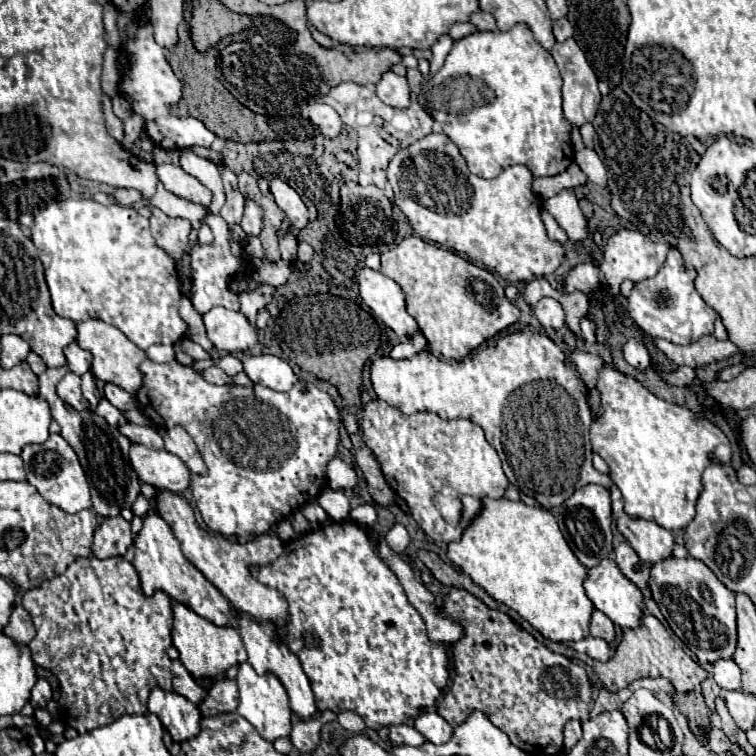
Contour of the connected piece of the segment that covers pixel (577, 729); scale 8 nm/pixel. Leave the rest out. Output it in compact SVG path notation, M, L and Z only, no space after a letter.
M572 719L565 725L565 751L573 749L575 743L582 737L582 726L580 721Z

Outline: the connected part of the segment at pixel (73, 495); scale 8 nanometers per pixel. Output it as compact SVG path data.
M51 433L45 443L39 445L27 445L21 453L25 461L25 471L27 471L27 481L37 487L37 491L51 501L51 505L61 507L67 513L79 513L83 509L91 509L91 495L89 495L89 485L87 477L79 465L79 459L75 457L75 451L59 433Z

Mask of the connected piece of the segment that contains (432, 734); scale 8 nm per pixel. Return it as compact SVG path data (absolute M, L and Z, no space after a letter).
M423 711L415 719L415 729L419 729L419 733L423 733L425 739L435 745L449 741L453 735L453 727L437 711Z

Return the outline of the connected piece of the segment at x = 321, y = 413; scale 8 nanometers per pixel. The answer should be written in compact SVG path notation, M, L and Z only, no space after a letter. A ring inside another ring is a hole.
M145 359L141 365L143 385L135 393L141 411L161 429L171 429L181 425L199 447L203 461L207 465L205 475L191 475L191 491L197 509L209 527L209 531L223 537L253 539L269 533L279 521L289 517L295 509L317 499L323 491L327 479L327 463L337 455L339 445L339 409L333 397L313 383L297 381L291 391L279 393L269 387L257 385L257 395L251 387L239 385L211 385L189 365L173 363L153 363ZM235 399L257 399L257 409L221 409L225 403Z

